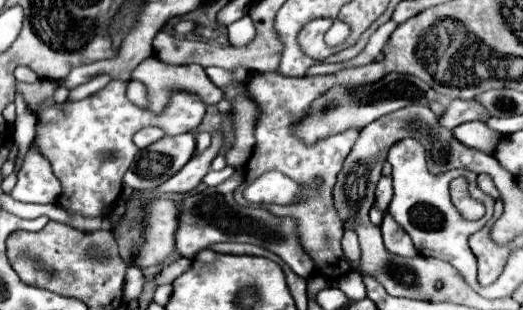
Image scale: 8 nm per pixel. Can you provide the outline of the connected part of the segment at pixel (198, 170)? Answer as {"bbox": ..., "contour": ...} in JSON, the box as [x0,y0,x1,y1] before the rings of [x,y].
{"bbox":[159,133,225,193],"contour":[[[215,133],[211,137],[211,145],[203,153],[195,153],[179,173],[175,173],[169,181],[165,181],[159,187],[159,191],[161,193],[189,193],[191,189],[195,189],[199,181],[207,175],[209,165],[219,155],[219,149],[223,147],[223,143],[225,143],[223,135]]]}

